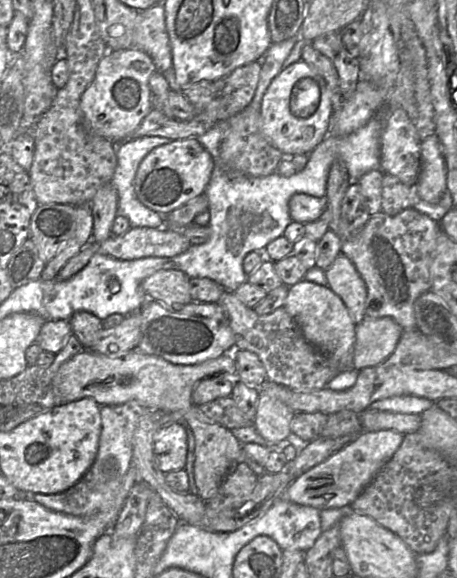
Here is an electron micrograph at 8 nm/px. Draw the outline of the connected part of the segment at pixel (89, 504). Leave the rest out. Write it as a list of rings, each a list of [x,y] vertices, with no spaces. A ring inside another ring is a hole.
[[[135,400],[120,405],[101,406],[101,434],[97,456],[92,466],[66,491],[57,494],[36,493],[34,501],[49,510],[73,516],[91,516],[107,509],[115,498],[125,474],[132,466],[134,432],[141,416],[147,410]]]

